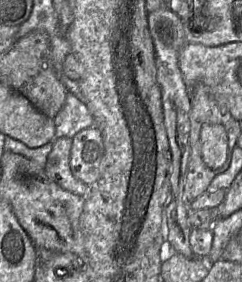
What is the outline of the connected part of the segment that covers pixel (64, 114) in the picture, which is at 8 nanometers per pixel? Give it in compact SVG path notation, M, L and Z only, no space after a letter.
M67 92L64 105L54 118L54 123L54 139L73 138L79 131L95 126L95 120L86 105L70 92Z

